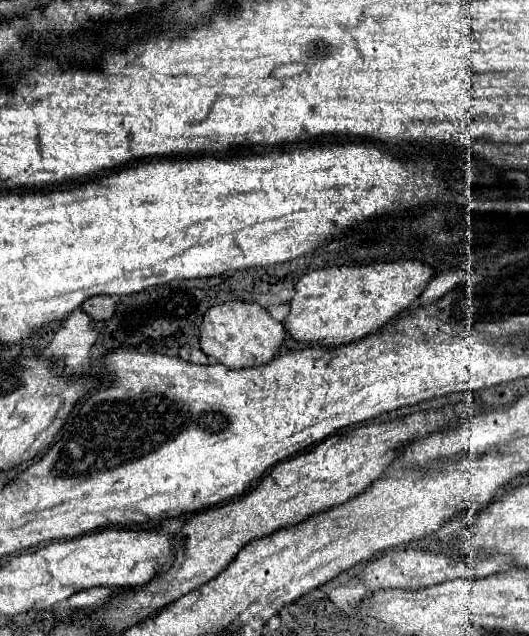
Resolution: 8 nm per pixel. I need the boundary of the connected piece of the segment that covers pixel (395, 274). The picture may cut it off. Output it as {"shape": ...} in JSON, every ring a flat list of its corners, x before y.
{"shape":[[421,260,371,262,365,266,331,266,305,274,291,300,291,312,285,318,287,332,297,342,323,342,323,346,341,346,377,332,397,312,413,304,433,280,435,268]]}

